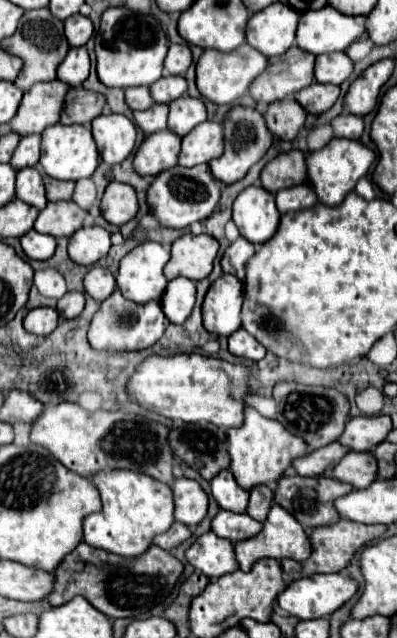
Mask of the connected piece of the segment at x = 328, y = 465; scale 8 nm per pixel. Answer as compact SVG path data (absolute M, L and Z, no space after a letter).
M330 443L322 449L316 449L312 453L306 453L304 457L298 457L292 461L292 469L302 477L318 477L328 473L342 457L348 453L348 447L340 443Z

